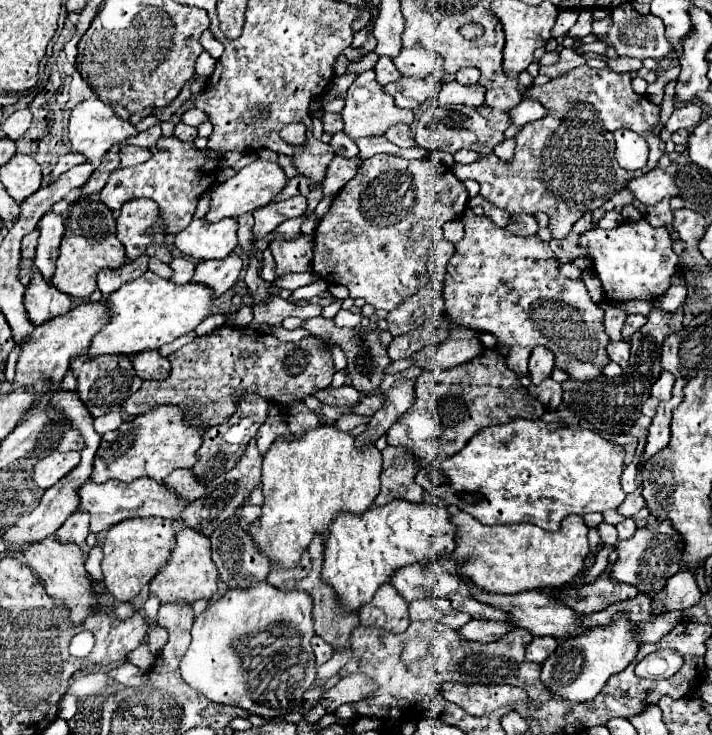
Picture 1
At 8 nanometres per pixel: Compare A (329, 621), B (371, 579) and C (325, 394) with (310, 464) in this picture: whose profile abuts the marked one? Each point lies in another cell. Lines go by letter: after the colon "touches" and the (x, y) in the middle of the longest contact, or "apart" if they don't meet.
A: touches (314, 536)
B: touches (345, 511)
C: apart

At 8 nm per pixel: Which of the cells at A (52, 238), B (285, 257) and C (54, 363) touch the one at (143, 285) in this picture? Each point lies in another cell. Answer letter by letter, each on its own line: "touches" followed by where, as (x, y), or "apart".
A: apart
B: apart
C: touches (104, 326)

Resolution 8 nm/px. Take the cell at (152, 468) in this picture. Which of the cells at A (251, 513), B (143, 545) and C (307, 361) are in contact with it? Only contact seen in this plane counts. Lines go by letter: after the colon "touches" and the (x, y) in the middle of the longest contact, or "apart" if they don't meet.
A: apart
B: apart
C: touches (166, 404)

